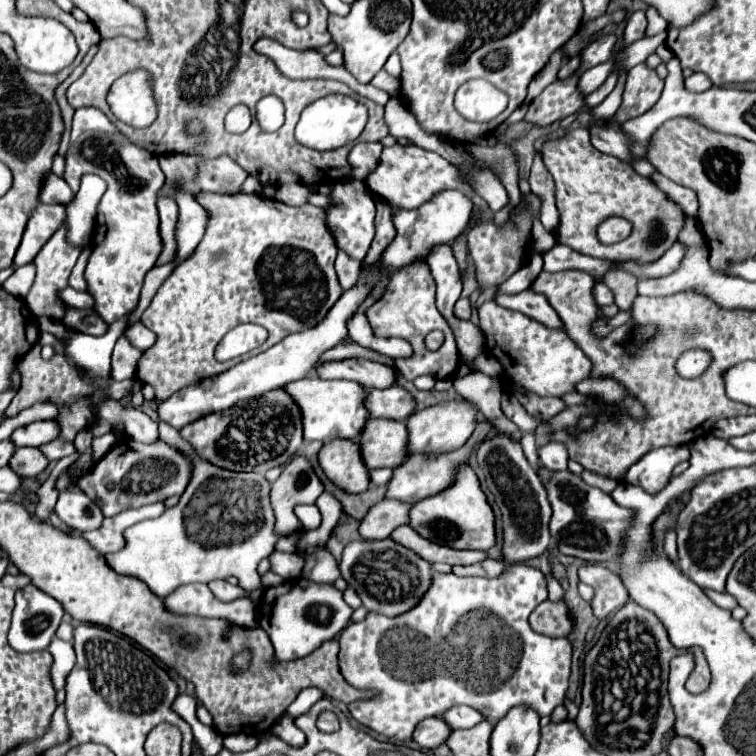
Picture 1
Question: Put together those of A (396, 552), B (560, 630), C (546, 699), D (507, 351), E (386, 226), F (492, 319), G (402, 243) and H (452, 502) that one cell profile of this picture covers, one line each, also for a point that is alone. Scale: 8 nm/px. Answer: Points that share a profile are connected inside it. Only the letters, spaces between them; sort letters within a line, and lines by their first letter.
A
B
C
D F
E
G
H

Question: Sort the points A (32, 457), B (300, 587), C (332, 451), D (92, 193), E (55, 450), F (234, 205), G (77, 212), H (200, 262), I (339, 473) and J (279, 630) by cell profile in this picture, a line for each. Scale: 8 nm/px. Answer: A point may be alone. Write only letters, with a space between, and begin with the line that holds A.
A
B J
C I
D G
E
F H

